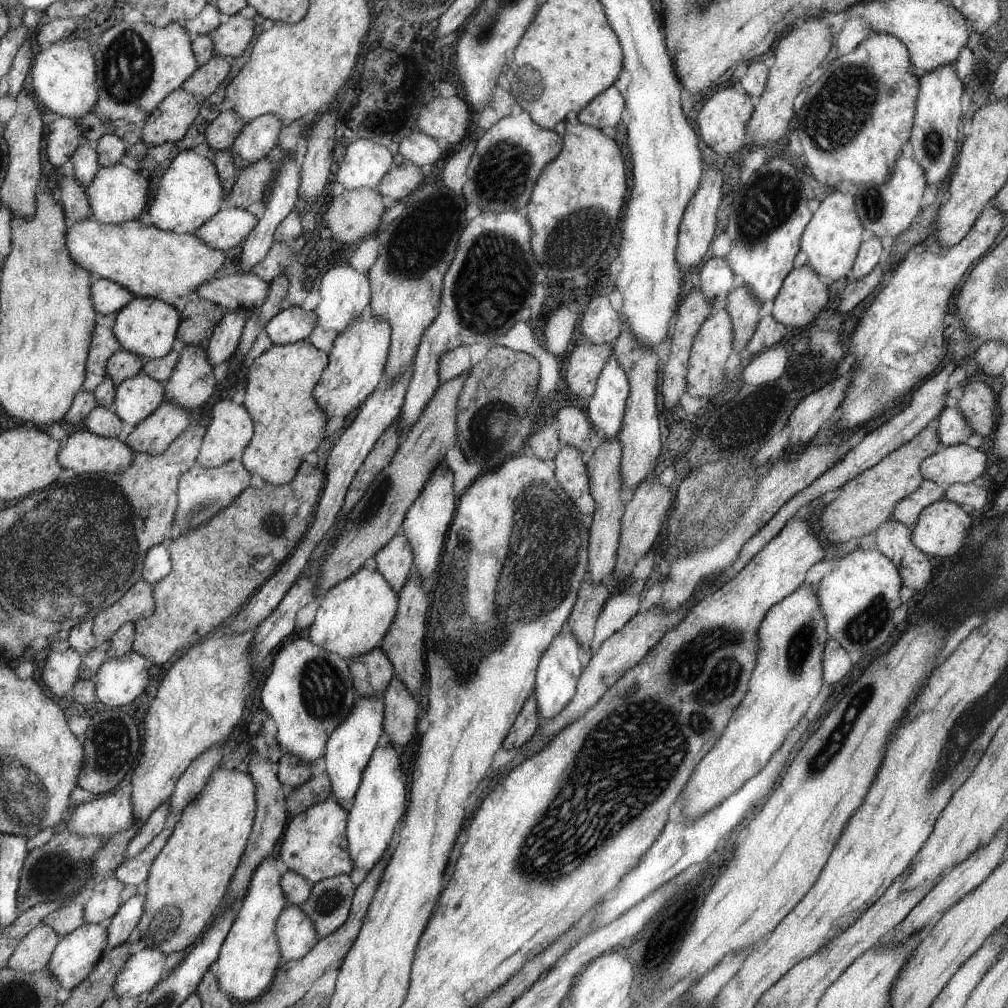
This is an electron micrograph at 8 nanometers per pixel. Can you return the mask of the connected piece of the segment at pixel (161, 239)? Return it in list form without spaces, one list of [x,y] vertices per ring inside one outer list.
[[[88,218],[68,229],[67,247],[71,257],[98,278],[108,279],[127,288],[133,295],[173,302],[190,296],[224,266],[226,254],[202,242],[196,234],[179,235],[159,227],[145,226],[139,220],[108,225]]]

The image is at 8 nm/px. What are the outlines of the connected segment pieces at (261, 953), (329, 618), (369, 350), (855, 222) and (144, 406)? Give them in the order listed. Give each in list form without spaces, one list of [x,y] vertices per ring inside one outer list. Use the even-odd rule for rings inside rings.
[[[268,855],[254,870],[245,897],[241,900],[239,912],[223,942],[219,958],[210,970],[217,976],[220,988],[240,1002],[255,1001],[262,996],[275,980],[276,968],[280,962],[280,949],[276,923],[280,913],[286,909],[287,900],[280,886],[282,874],[278,872],[277,858]]]
[[[363,567],[333,586],[328,594],[322,595],[322,602],[318,606],[313,624],[310,625],[309,638],[327,651],[350,660],[382,646],[383,638],[390,632],[398,610],[399,595],[391,583],[378,569]]]
[[[372,314],[361,315],[339,334],[330,350],[331,362],[315,386],[314,398],[328,418],[348,416],[362,402],[366,402],[374,388],[378,388],[386,374],[387,358],[390,356],[391,326],[386,319]]]
[[[831,191],[820,203],[812,220],[807,224],[807,230],[803,234],[803,251],[808,256],[807,264],[810,265],[820,278],[829,280],[835,284],[839,279],[849,278],[856,257],[862,245],[862,219],[854,208],[854,198],[846,196],[841,191]]]
[[[138,373],[115,388],[109,409],[124,422],[136,426],[166,402],[165,392],[161,382],[146,373]]]

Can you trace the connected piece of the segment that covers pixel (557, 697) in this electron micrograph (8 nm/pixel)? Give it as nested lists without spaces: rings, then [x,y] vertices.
[[[565,630],[552,641],[550,648],[543,654],[539,662],[538,673],[535,678],[535,698],[538,704],[538,712],[542,722],[553,719],[562,713],[567,704],[578,692],[578,682],[583,674],[582,664],[578,660],[580,654],[580,642],[574,636],[574,632]]]

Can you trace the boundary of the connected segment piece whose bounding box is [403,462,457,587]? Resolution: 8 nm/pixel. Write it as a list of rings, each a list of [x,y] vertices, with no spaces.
[[[440,463],[435,472],[431,474],[419,498],[408,510],[403,522],[403,535],[410,541],[415,556],[412,572],[418,573],[423,580],[423,585],[427,587],[436,577],[436,570],[443,554],[442,544],[445,544],[444,536],[446,536],[446,530],[450,530],[455,516],[454,510],[457,509],[454,492],[452,492],[452,482],[454,482],[454,472],[446,463]]]

